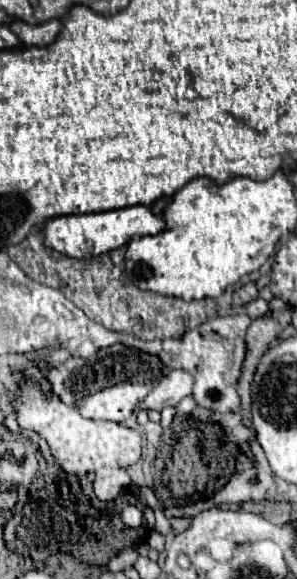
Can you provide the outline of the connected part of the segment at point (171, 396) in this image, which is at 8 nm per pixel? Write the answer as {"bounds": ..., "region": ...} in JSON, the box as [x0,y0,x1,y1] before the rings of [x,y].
{"bounds":[139,369,193,411],"region":[[[175,369],[161,379],[161,383],[141,401],[139,407],[161,411],[167,405],[177,405],[183,397],[191,393],[193,393],[193,375],[189,375],[189,371]]]}

